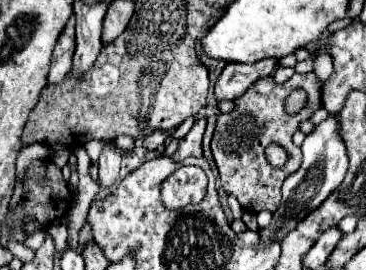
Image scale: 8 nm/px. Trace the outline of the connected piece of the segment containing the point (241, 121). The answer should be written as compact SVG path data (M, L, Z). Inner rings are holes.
M295 73L291 79L287 79L281 85L275 83L273 77L265 77L257 79L257 83L253 83L253 87L249 87L249 91L245 91L245 95L241 95L241 99L235 99L233 103L235 109L231 113L223 113L217 117L211 141L211 151L219 169L219 181L225 193L235 195L243 209L255 213L263 209L275 211L281 205L281 185L285 177L301 167L301 149L293 145L291 137L299 129L299 125L307 121L321 107L321 81L317 79L315 73L305 73L305 75ZM297 87L303 87L309 95L307 107L299 115L287 115L283 111L283 103L287 95ZM251 121L253 127L259 131L259 135L255 137L251 137ZM271 143L281 145L287 153L287 163L281 169L275 169L271 163L267 163L265 149Z

